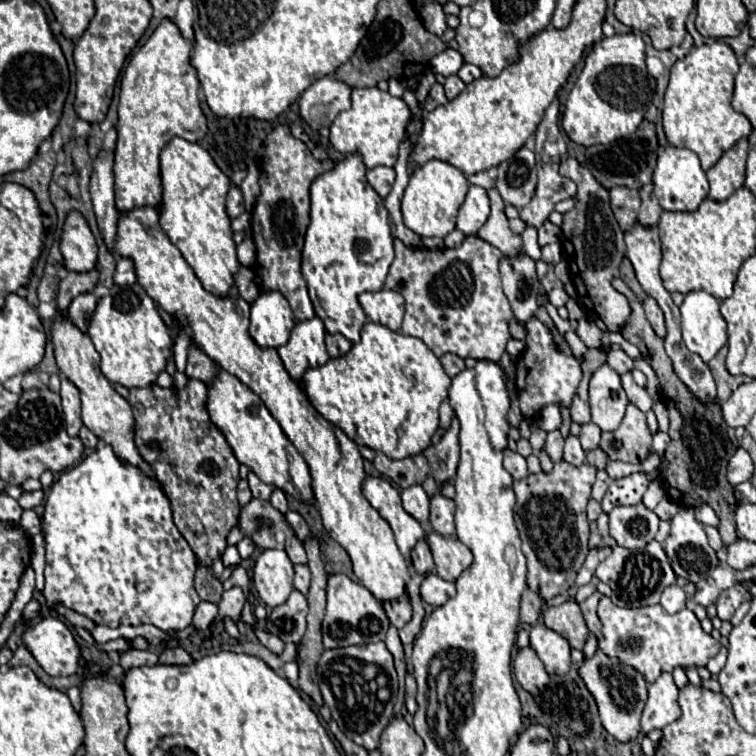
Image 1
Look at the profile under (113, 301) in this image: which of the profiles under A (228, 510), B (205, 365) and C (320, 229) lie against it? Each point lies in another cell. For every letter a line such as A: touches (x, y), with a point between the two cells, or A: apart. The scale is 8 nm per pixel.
A: touches (142, 386)
B: apart
C: apart

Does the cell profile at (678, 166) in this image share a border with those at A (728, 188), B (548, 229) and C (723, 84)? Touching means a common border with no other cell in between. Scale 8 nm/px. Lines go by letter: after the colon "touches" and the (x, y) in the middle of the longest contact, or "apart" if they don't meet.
A: touches (708, 184)
B: apart
C: touches (693, 152)

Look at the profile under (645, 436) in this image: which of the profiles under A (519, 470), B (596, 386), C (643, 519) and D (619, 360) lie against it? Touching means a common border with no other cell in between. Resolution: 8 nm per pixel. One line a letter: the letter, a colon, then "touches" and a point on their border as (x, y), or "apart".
A: apart
B: touches (620, 422)
C: apart
D: apart

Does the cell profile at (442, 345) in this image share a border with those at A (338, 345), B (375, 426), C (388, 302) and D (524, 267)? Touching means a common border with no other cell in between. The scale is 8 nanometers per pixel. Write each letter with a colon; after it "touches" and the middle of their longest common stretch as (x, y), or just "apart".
A: apart
B: touches (422, 341)
C: touches (404, 303)
D: touches (503, 289)

